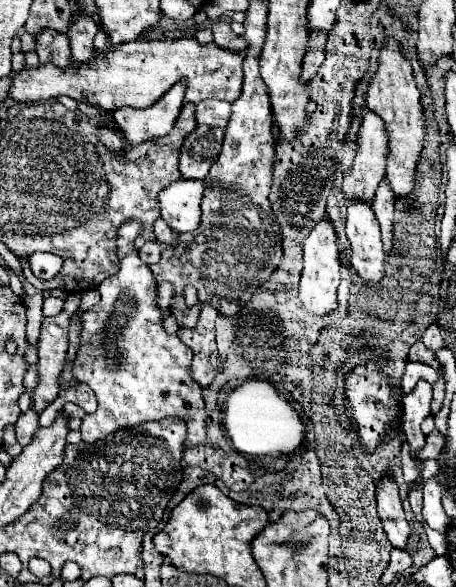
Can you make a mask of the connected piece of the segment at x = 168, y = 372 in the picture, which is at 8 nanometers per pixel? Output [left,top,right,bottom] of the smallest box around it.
[73,220,207,448]

